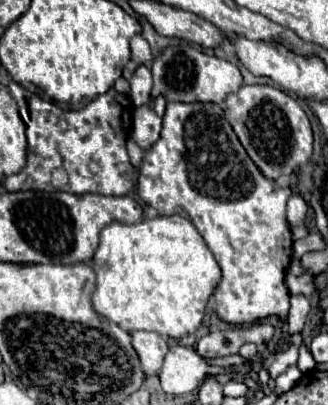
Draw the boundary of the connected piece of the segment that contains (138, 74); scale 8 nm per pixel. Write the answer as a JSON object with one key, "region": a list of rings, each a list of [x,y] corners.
{"region":[[[140,65],[130,79],[130,99],[132,99],[132,103],[136,107],[146,105],[150,101],[150,89],[152,89],[152,73],[146,65]]]}

